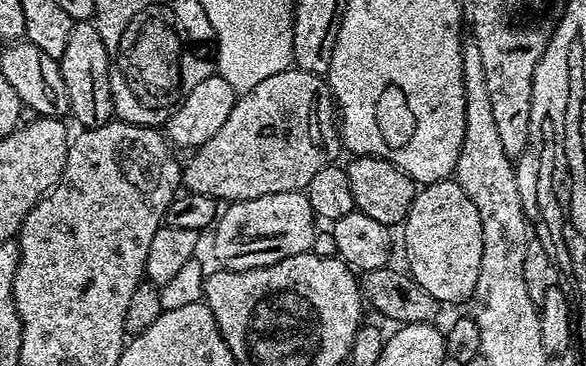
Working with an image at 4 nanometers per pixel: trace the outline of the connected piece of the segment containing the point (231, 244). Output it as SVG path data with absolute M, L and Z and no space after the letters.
M304 191L234 201L225 209L228 210L219 214L214 226L216 253L224 260L223 268L234 271L270 267L282 259L309 252L318 232L317 215Z

